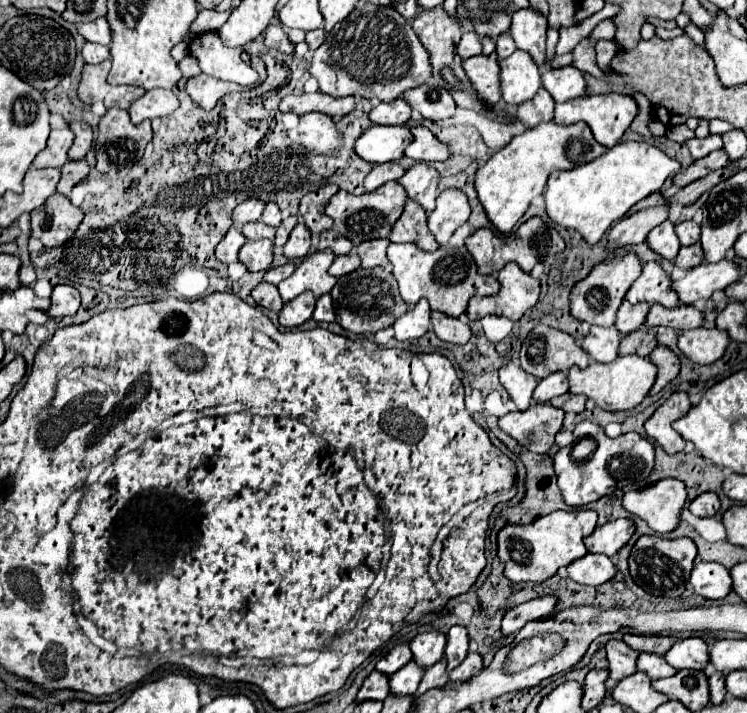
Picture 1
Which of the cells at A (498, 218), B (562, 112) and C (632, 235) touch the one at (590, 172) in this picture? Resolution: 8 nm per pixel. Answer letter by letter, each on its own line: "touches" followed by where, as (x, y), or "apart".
A: touches (572, 167)
B: touches (614, 145)
C: touches (615, 222)

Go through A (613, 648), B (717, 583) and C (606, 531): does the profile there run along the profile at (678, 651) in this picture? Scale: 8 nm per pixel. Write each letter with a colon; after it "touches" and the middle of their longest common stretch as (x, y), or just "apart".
A: apart
B: apart
C: apart

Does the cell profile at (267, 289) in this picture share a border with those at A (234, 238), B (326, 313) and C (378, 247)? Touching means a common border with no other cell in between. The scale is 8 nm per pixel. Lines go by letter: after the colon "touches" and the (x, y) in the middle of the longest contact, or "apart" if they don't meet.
A: apart
B: apart
C: apart

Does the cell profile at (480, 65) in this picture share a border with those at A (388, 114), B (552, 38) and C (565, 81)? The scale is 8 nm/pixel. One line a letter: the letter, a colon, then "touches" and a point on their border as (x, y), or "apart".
A: apart
B: apart
C: apart

